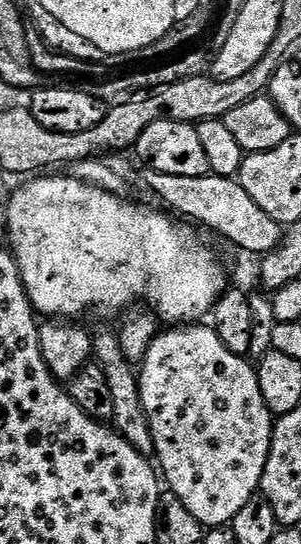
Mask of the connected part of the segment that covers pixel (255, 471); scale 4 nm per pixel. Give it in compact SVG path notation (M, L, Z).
M183 324L164 330L164 334L156 333L137 374L153 432L154 457L166 489L197 516L199 523L205 528L223 528L260 489L271 451L273 415L261 396L256 367L244 355L229 352L210 325Z

